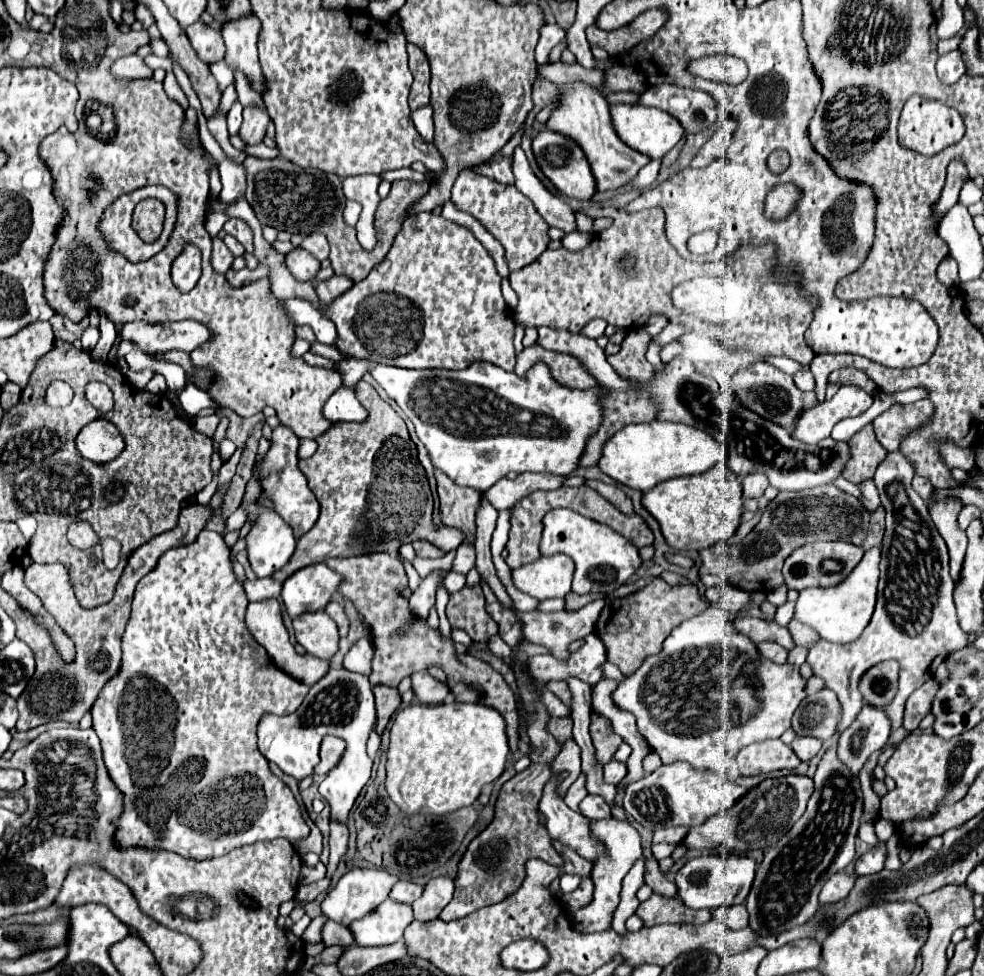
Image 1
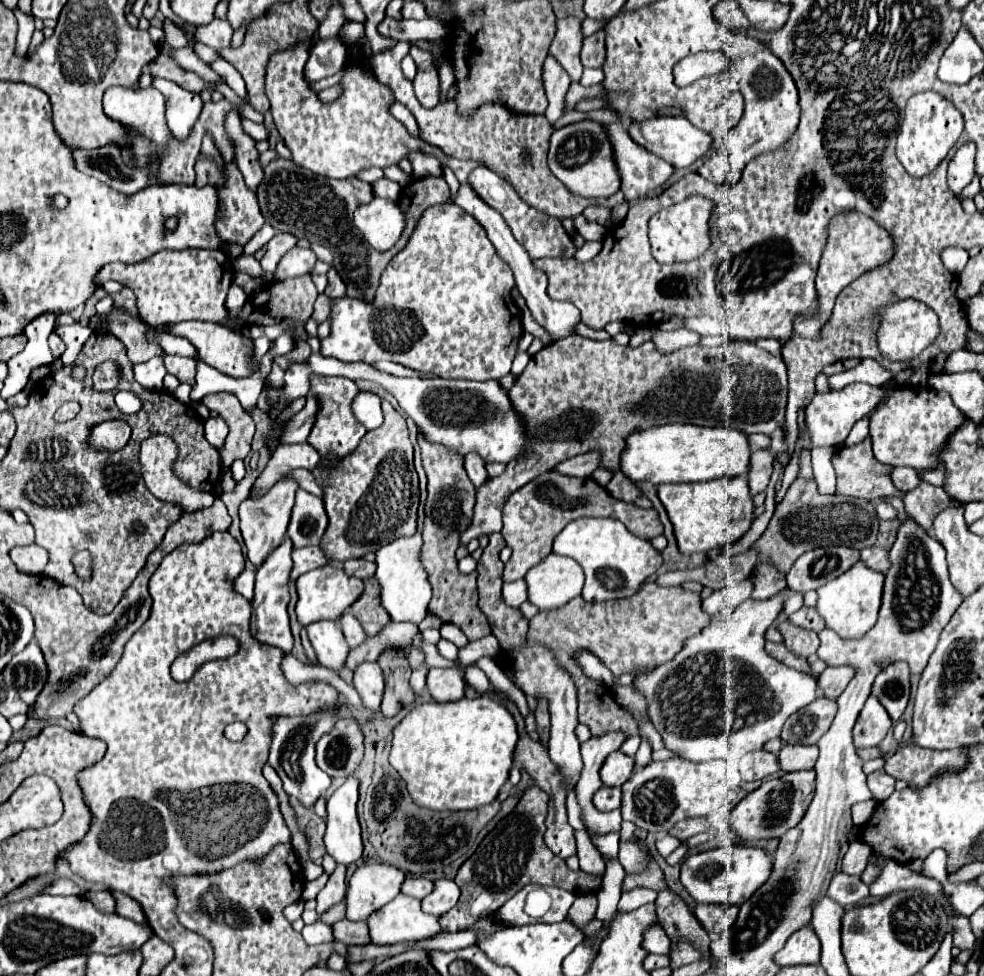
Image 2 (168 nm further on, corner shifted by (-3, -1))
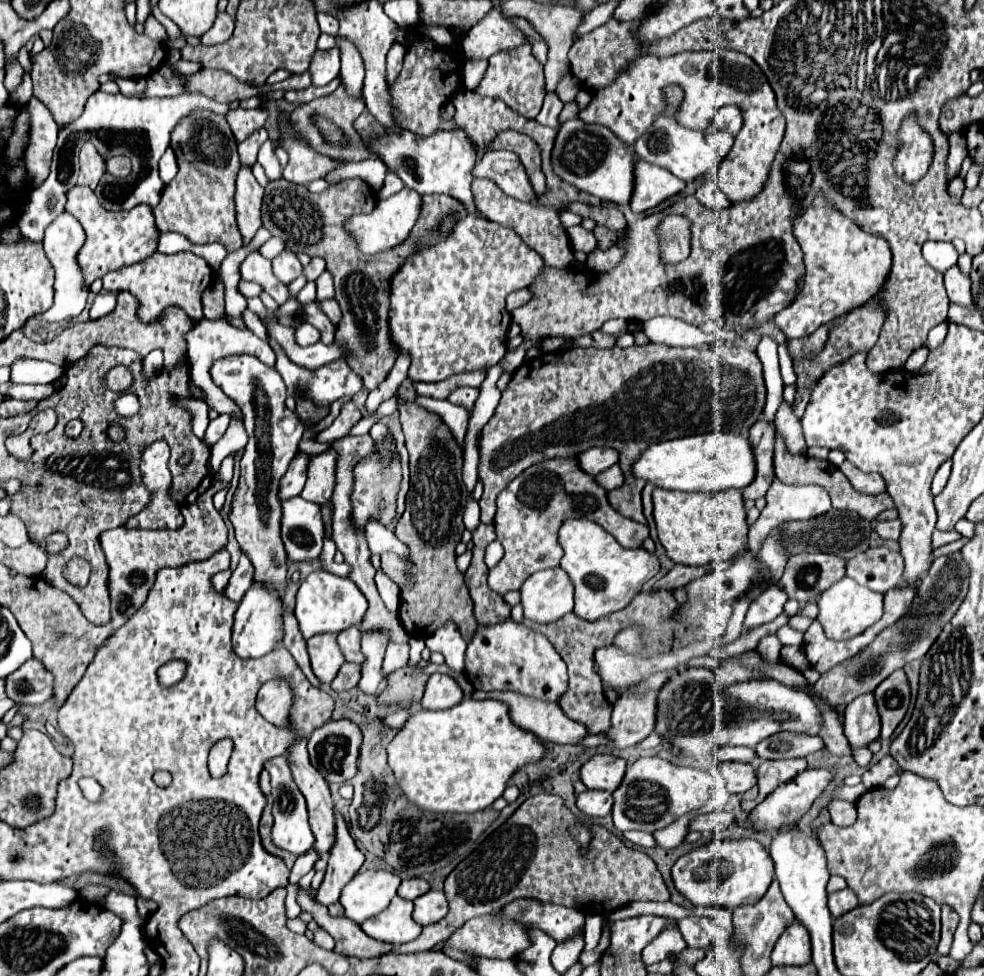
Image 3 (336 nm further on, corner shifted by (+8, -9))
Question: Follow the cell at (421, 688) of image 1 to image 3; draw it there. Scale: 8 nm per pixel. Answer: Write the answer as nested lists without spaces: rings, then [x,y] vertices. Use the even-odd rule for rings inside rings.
[[[432,674],[426,684],[422,708],[446,710],[446,708],[452,708],[454,704],[462,702],[462,698],[464,698],[464,694],[454,678],[446,676],[446,674]]]

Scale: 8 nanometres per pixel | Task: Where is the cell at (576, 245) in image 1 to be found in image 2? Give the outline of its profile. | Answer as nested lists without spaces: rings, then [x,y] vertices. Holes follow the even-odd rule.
[[[585,242],[581,248],[577,248],[575,258],[581,260],[581,262],[587,262],[587,260],[591,260],[599,250],[601,250],[601,242]]]

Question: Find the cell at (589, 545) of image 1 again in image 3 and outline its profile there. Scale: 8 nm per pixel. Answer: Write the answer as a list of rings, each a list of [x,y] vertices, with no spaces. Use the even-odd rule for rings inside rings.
[[[570,518],[562,524],[560,528],[560,546],[564,548],[564,558],[560,562],[562,570],[570,576],[572,584],[574,584],[574,590],[576,590],[576,606],[574,606],[574,612],[580,616],[580,618],[586,618],[586,620],[598,620],[610,612],[616,612],[616,610],[622,610],[642,588],[644,582],[648,582],[658,570],[660,570],[660,564],[658,564],[658,558],[650,552],[646,552],[644,548],[636,548],[636,550],[626,550],[622,548],[616,538],[612,534],[608,534],[600,524],[592,522],[592,520],[586,520],[586,518]]]

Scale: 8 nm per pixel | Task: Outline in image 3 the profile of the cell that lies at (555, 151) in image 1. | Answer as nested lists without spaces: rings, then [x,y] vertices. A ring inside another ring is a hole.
[[[580,118],[568,120],[560,126],[552,150],[552,166],[562,180],[614,204],[628,204],[632,198],[634,162],[636,158],[630,146],[624,144],[610,128],[602,124],[586,124]]]

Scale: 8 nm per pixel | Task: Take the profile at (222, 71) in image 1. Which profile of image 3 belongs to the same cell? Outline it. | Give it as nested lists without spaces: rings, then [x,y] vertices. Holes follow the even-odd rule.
[[[157,5],[153,8],[152,14],[166,28],[169,36],[177,38],[182,35],[178,26],[176,26],[176,24],[174,24],[168,17],[163,16]]]

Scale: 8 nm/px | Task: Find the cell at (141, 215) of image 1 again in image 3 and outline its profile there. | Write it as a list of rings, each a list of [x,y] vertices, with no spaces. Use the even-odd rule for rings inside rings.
[[[194,110],[194,114],[188,114],[174,126],[170,146],[176,150],[178,160],[178,174],[176,178],[162,190],[162,198],[158,206],[154,208],[154,222],[158,224],[160,232],[180,232],[186,238],[190,238],[196,244],[208,244],[208,242],[220,242],[226,246],[226,250],[238,250],[242,246],[242,234],[236,226],[236,214],[234,214],[234,182],[240,170],[238,152],[236,152],[236,138],[226,122],[224,116],[214,114],[210,110]]]

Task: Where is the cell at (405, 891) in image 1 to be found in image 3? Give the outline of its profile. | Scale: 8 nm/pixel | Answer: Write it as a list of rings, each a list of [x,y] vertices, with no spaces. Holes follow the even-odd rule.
[[[408,878],[408,880],[402,880],[400,888],[398,888],[398,896],[406,898],[406,900],[416,900],[418,896],[426,894],[430,890],[430,884],[422,878]]]

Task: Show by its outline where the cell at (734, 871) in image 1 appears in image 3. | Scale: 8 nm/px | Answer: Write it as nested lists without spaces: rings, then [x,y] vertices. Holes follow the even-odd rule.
[[[740,838],[740,840],[720,840],[720,846],[716,842],[708,842],[700,848],[694,848],[686,856],[682,856],[674,868],[672,878],[676,888],[694,904],[694,906],[724,906],[734,910],[742,904],[756,904],[768,890],[770,882],[774,880],[774,862],[766,848],[754,840],[754,838]]]

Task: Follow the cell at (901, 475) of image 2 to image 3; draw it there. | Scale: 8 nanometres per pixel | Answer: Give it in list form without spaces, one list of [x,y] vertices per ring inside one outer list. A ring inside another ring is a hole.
[[[844,462],[840,466],[842,474],[846,474],[846,478],[850,480],[850,484],[862,492],[862,494],[878,494],[878,492],[884,492],[886,486],[884,486],[884,480],[880,474],[866,474],[866,472],[860,472],[858,468],[850,466],[850,462]]]

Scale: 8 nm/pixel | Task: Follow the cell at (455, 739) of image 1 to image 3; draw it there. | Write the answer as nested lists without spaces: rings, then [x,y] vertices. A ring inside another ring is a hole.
[[[464,698],[460,704],[448,710],[418,710],[398,730],[388,744],[388,764],[396,774],[396,782],[404,790],[406,798],[428,812],[478,812],[488,808],[502,796],[506,782],[512,774],[526,766],[536,764],[546,756],[546,746],[540,736],[514,724],[508,714],[508,706],[498,700],[472,700]]]

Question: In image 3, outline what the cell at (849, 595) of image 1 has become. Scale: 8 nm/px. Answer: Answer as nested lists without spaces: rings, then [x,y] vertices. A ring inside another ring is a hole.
[[[844,576],[842,580],[838,580],[828,590],[822,592],[818,600],[818,608],[820,608],[818,620],[824,626],[826,636],[832,640],[846,640],[862,634],[868,626],[872,626],[882,616],[882,594]]]

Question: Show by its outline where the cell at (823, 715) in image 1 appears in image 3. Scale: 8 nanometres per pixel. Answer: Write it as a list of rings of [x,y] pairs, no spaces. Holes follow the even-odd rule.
[[[778,732],[770,738],[764,738],[754,750],[760,760],[780,760],[780,758],[806,758],[824,748],[822,738],[794,734],[794,732]]]

